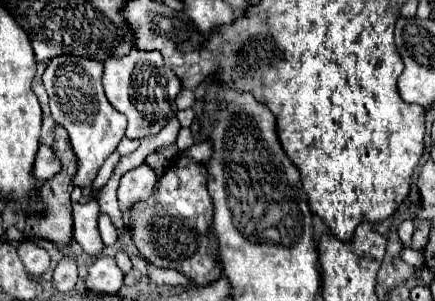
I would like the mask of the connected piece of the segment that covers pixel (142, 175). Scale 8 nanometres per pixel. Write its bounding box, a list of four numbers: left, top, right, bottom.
[118,164,156,224]

